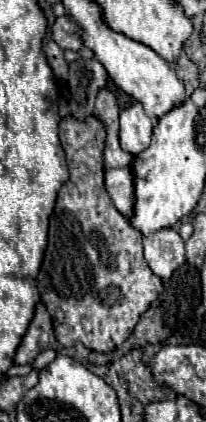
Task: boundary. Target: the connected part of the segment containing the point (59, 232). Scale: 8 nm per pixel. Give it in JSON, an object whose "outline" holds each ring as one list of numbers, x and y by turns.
{"outline":[[65,116,59,122,59,140,65,150,67,166,71,178,59,190,57,204,53,216,49,220,49,246,45,250,45,258,37,276,37,288,41,300,45,302,51,318,57,342,61,346,75,346,81,342,89,350,97,352,113,352,117,346,125,342,125,338,133,332,141,314,149,308,149,304,161,294,163,284,155,282,155,274,149,270,143,258,143,236,137,228,133,228,113,206,105,184,103,184,103,146,105,146,105,126,97,116,87,116,85,120,77,120,73,116]]}

